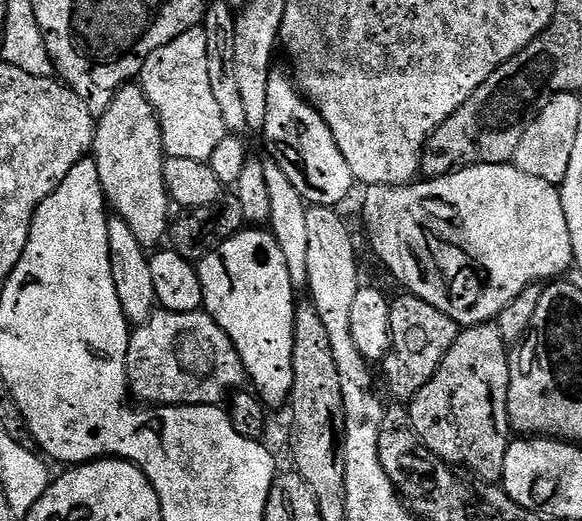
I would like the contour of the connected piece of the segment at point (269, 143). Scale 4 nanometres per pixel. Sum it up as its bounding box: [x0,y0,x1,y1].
[263,70,356,207]

